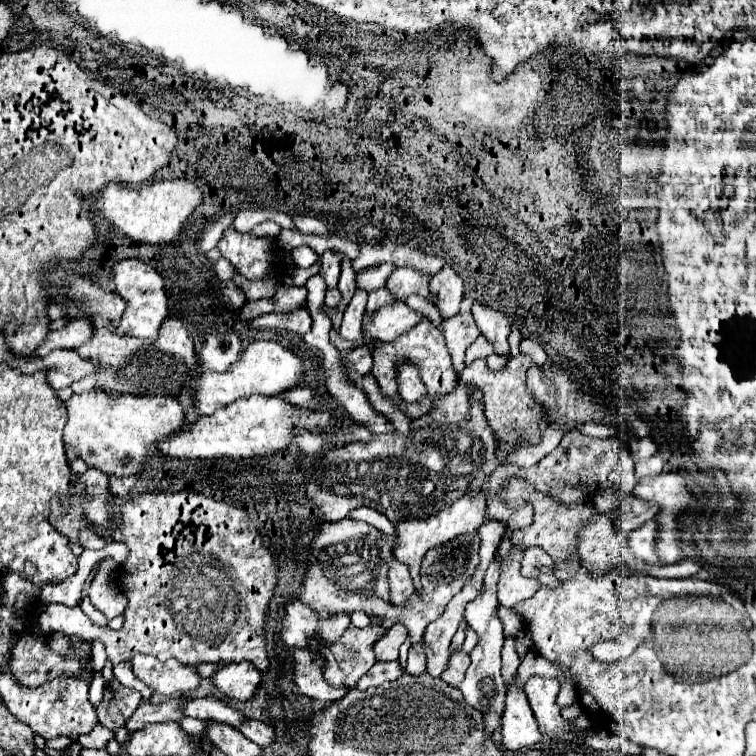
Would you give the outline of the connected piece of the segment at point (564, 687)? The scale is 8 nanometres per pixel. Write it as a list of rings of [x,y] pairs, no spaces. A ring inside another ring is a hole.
[[[560,680],[560,692],[558,692],[558,696],[556,696],[556,704],[558,706],[570,706],[570,704],[574,704],[576,702],[576,686],[568,680]]]

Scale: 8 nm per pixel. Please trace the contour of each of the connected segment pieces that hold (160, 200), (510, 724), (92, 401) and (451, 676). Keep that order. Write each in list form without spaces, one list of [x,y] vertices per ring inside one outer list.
[[[162,180],[150,186],[122,186],[110,182],[96,198],[96,210],[100,216],[120,234],[136,242],[162,244],[176,238],[182,222],[192,214],[192,210],[202,202],[202,192],[188,180]]]
[[[512,682],[506,694],[506,712],[502,716],[502,750],[516,752],[532,748],[536,742],[542,740],[538,732],[538,724],[534,714],[530,712],[530,704],[524,692],[518,692],[516,684]]]
[[[90,390],[72,394],[64,406],[68,412],[64,444],[74,448],[88,466],[114,476],[138,474],[152,446],[178,430],[184,420],[180,404],[166,396],[112,396],[104,390]]]
[[[464,650],[452,652],[450,662],[448,662],[448,668],[442,674],[442,680],[446,684],[450,684],[450,686],[458,686],[464,680],[464,674],[466,674],[466,668],[468,666],[470,666],[470,656]]]

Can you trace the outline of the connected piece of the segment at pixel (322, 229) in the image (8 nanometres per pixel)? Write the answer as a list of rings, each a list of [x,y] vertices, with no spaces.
[[[294,214],[292,216],[292,222],[298,230],[306,232],[306,234],[320,234],[320,236],[326,236],[328,234],[328,228],[324,226],[324,222],[320,218],[314,218],[314,216],[302,216],[302,214]]]

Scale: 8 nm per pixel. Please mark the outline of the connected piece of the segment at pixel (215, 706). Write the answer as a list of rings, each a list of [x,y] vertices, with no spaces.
[[[200,698],[200,700],[190,700],[190,704],[184,704],[182,708],[184,716],[192,716],[198,720],[218,720],[230,726],[238,726],[246,716],[240,714],[238,710],[230,708],[222,700],[216,698]]]

